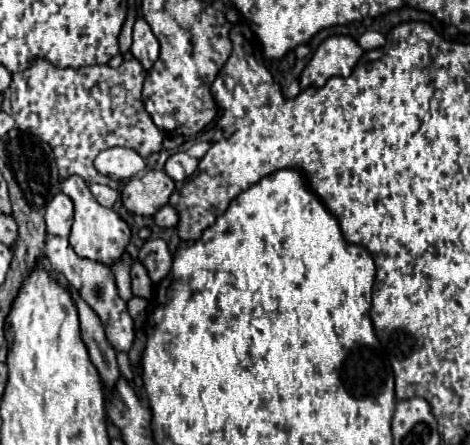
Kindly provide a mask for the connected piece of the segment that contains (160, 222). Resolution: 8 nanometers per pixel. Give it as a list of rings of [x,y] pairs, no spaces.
[[[164,205],[160,211],[156,211],[154,223],[156,223],[158,227],[174,227],[174,225],[178,223],[178,213],[176,213],[176,209],[170,207],[170,205]]]

